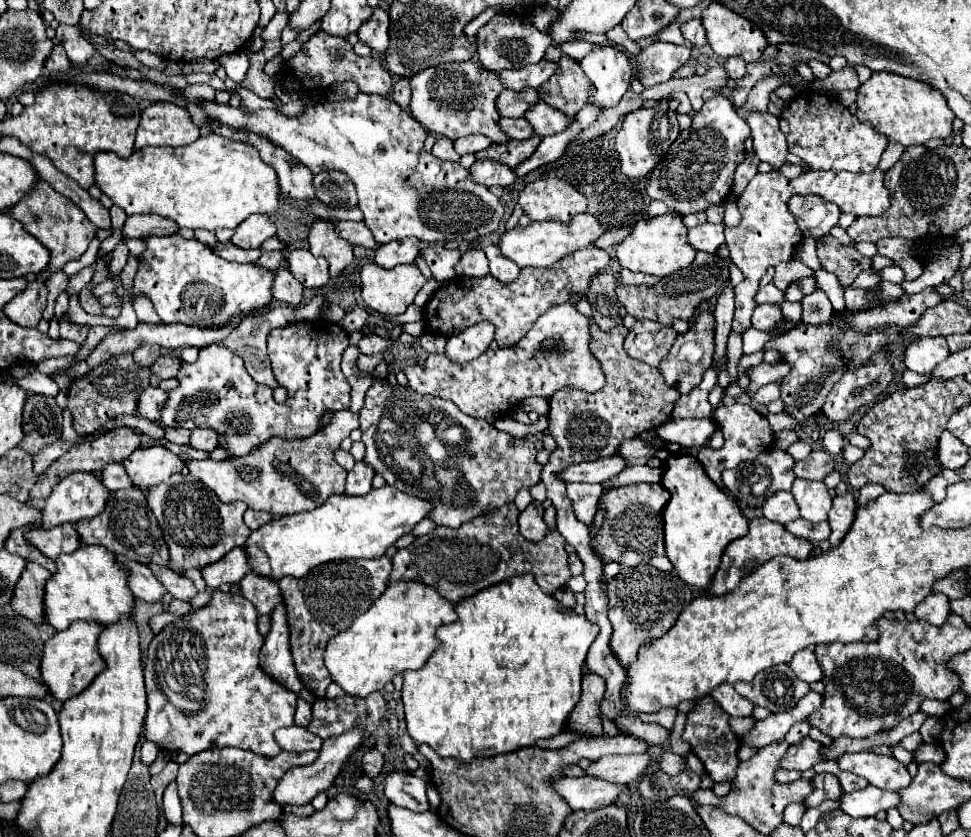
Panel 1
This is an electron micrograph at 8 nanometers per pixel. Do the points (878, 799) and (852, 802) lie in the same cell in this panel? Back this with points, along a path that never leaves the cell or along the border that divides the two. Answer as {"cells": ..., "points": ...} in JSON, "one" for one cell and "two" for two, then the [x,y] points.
{"cells":"one","points":[[865,802]]}

